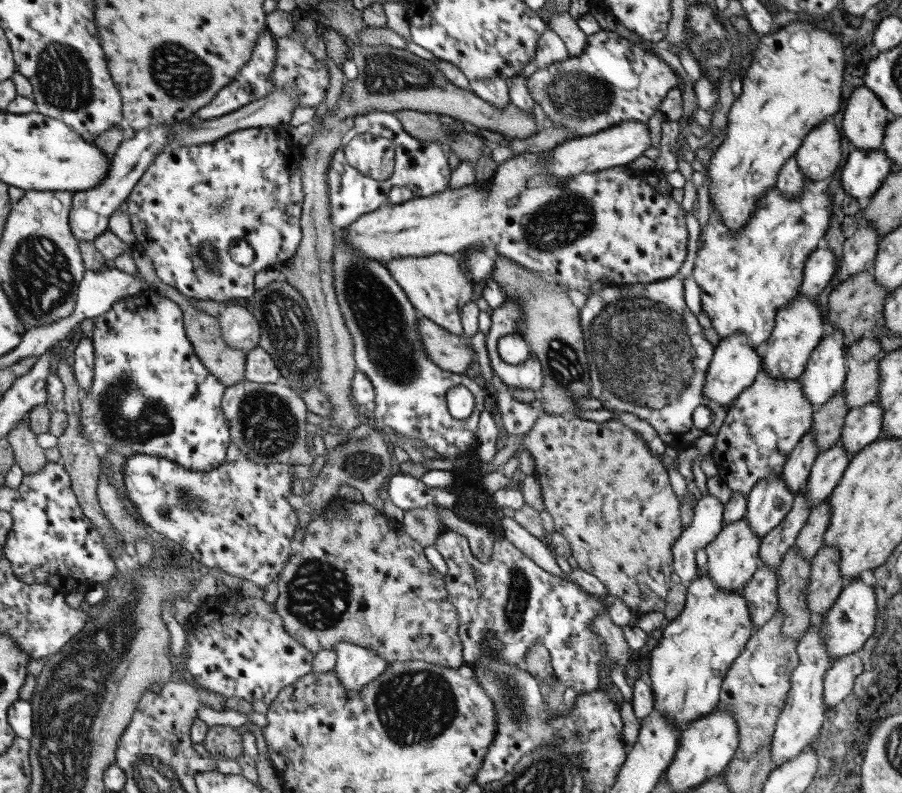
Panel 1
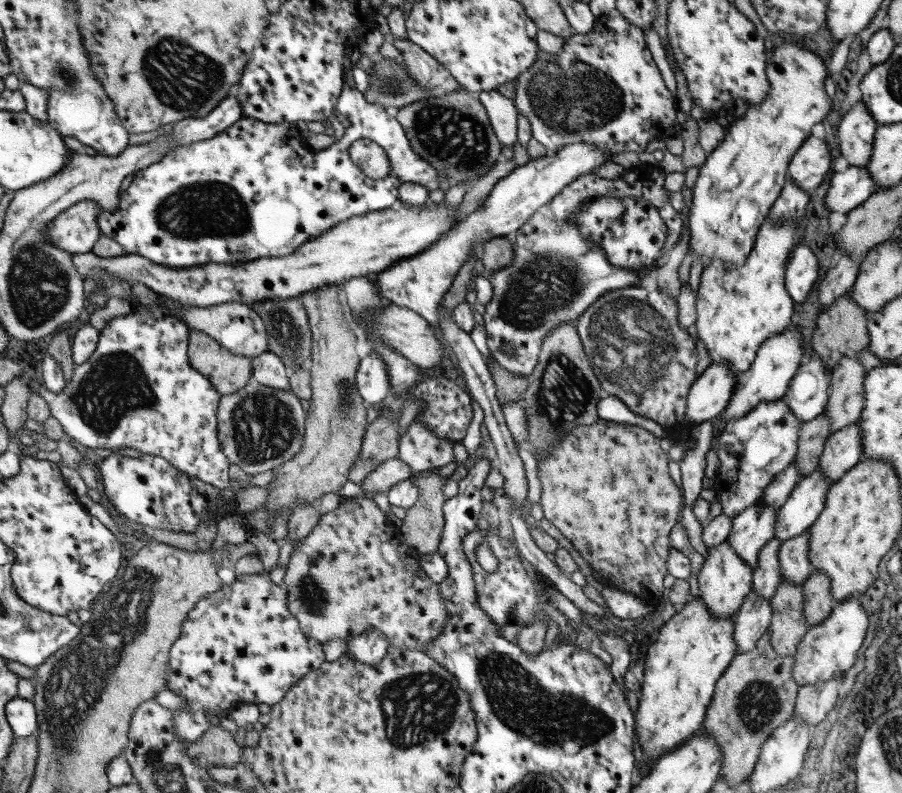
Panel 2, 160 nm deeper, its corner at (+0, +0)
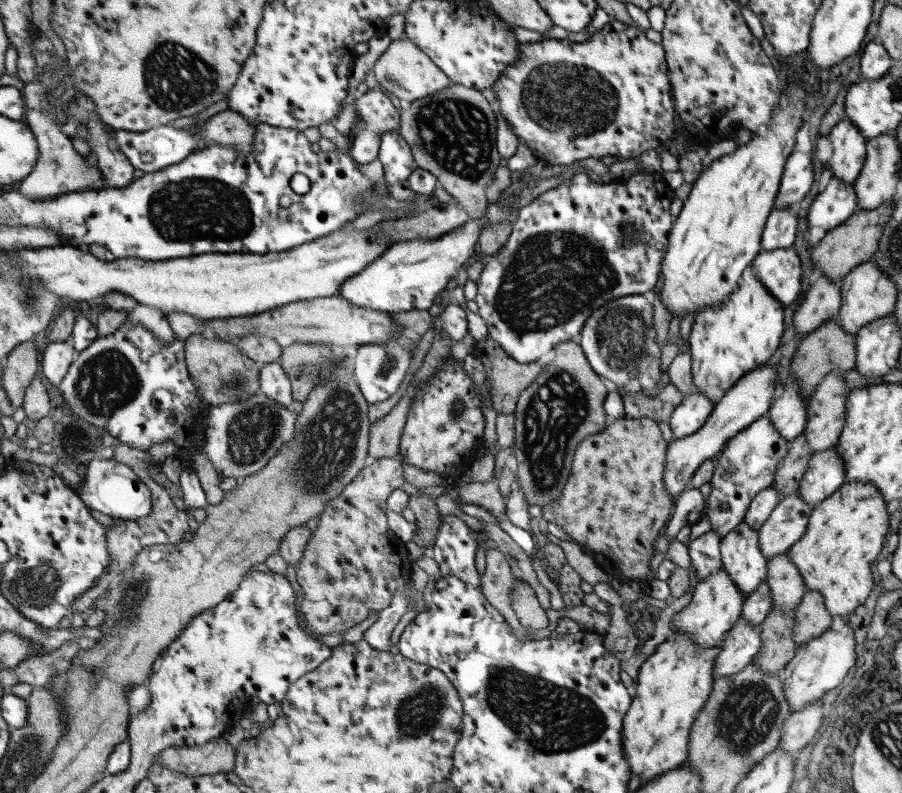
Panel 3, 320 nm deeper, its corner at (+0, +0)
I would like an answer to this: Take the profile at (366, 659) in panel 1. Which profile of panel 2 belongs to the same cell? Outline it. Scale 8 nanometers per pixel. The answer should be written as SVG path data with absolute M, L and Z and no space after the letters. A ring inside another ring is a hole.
M365 630L347 642L345 653L352 659L368 665L376 665L389 647L379 630Z

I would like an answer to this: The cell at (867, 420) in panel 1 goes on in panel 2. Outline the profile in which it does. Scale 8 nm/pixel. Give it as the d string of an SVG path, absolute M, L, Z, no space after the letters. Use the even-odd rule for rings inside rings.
M856 422L826 438L817 467L831 485L862 459L861 445L860 424Z

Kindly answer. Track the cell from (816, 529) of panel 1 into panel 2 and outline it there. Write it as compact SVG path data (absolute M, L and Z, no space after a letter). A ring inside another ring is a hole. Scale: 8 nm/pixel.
M808 528L799 536L781 542L777 549L781 580L789 581L793 585L802 585L811 574L808 542Z

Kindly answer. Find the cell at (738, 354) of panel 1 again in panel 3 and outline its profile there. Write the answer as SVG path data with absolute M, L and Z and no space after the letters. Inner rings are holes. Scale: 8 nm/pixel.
M694 390L687 397L683 397L668 421L671 440L693 434L705 422L714 406L707 396Z

